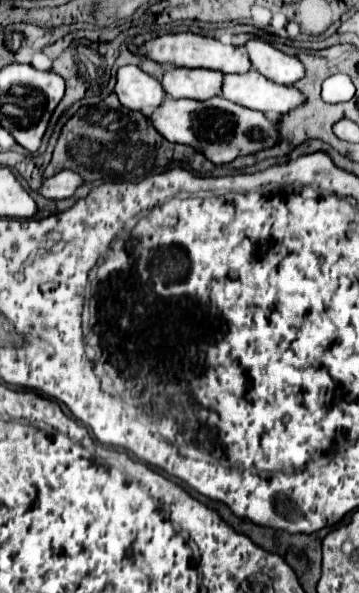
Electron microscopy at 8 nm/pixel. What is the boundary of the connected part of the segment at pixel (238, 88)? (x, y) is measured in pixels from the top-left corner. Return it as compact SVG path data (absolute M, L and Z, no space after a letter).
M248 70L244 74L226 74L220 96L250 110L258 110L270 120L278 120L280 114L286 114L286 110L302 104L302 94L290 86L270 82L256 70Z

